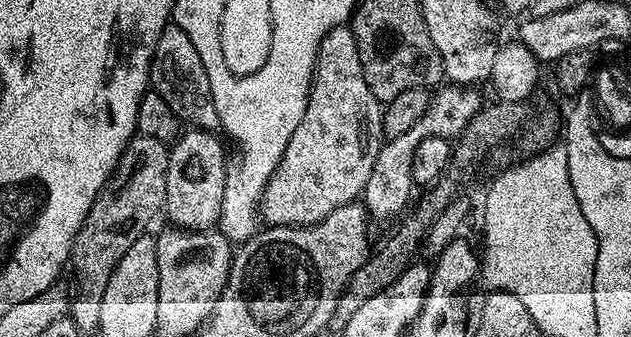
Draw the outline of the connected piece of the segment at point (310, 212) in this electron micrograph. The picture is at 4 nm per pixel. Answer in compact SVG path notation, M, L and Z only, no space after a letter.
M341 26L330 30L318 46L306 114L302 114L298 130L290 134L290 142L286 142L286 150L260 199L258 212L263 223L268 226L317 224L326 218L326 214L330 214L330 210L353 203L363 193L370 170L374 170L374 158L378 158L383 136L382 104L366 82L362 62L358 58L358 42L351 27Z

